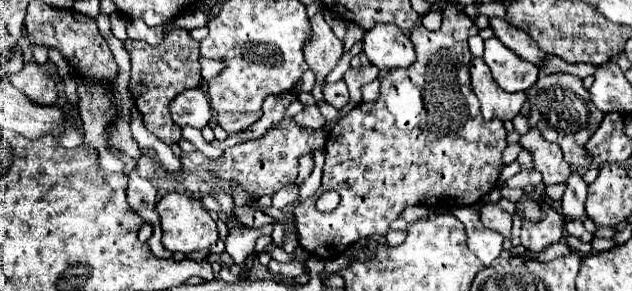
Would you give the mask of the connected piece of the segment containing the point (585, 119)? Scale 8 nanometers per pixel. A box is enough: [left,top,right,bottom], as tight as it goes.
[513,73,605,169]

